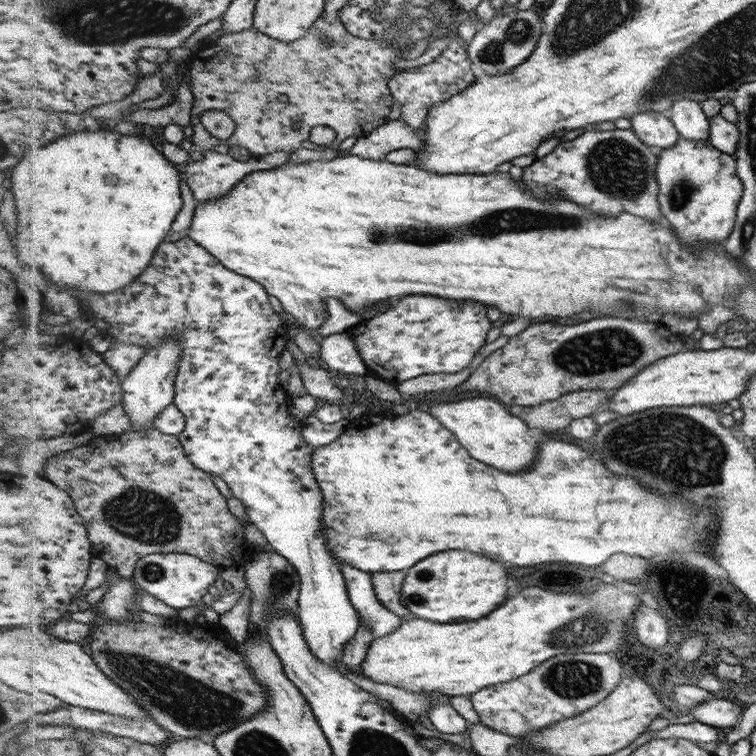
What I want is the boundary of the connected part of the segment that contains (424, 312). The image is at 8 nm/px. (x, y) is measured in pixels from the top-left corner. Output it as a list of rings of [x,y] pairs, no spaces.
[[[408,296],[402,298],[394,308],[375,314],[371,319],[361,320],[345,333],[356,344],[360,358],[372,376],[391,383],[401,383],[426,374],[455,374],[463,371],[472,362],[474,354],[484,346],[490,328],[492,324],[482,304],[452,302],[432,296]]]

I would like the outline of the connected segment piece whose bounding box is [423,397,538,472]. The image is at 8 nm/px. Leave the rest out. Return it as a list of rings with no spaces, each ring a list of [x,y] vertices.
[[[467,397],[454,402],[428,403],[423,409],[439,419],[476,459],[487,466],[502,471],[522,472],[534,464],[538,440],[530,438],[530,428],[524,419],[513,415],[497,400]]]

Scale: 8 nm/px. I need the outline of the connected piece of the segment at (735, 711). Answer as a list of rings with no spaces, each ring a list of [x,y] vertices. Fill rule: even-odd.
[[[710,698],[689,709],[693,711],[691,714],[696,720],[725,732],[736,726],[745,706],[727,699]]]

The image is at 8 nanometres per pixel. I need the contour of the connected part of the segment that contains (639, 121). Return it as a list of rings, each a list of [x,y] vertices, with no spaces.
[[[647,110],[629,118],[639,138],[655,151],[674,146],[680,134],[675,124],[660,111]]]

